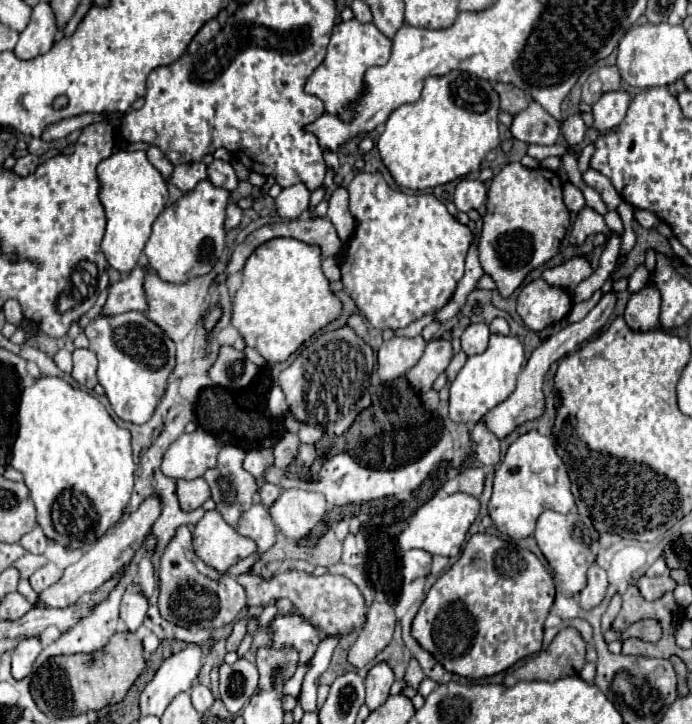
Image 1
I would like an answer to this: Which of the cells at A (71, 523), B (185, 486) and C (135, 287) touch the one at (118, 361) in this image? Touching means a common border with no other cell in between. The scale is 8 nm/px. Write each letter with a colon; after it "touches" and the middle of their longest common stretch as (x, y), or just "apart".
A: touches (110, 411)
B: apart
C: touches (121, 313)

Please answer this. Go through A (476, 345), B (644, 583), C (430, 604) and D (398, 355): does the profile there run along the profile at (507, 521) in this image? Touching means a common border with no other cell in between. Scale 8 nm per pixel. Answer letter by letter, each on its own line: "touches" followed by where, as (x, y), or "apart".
A: apart
B: apart
C: touches (508, 538)
D: apart

